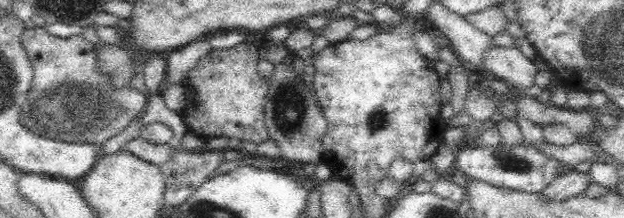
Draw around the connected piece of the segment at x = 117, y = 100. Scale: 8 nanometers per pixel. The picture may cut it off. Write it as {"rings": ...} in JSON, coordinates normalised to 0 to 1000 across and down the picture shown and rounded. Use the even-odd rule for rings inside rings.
{"rings":[[[40,128],[35,156],[37,225],[53,317],[53,358],[42,422],[43,477],[34,491],[30,560],[46,601],[72,633],[101,651],[139,647],[162,670],[170,642],[191,615],[204,573],[234,509],[236,445],[223,413],[200,394],[181,408],[154,317],[149,206],[130,156],[114,174],[79,161],[66,128]]]}

